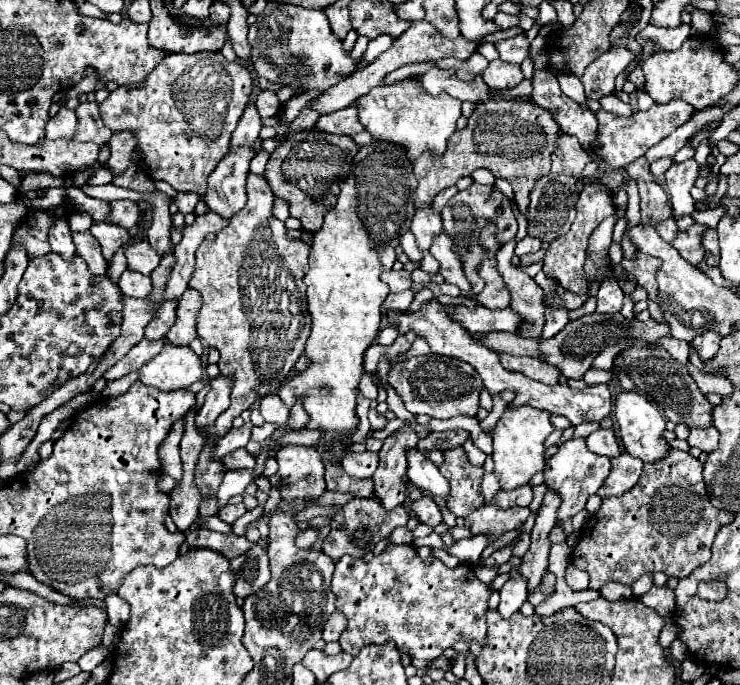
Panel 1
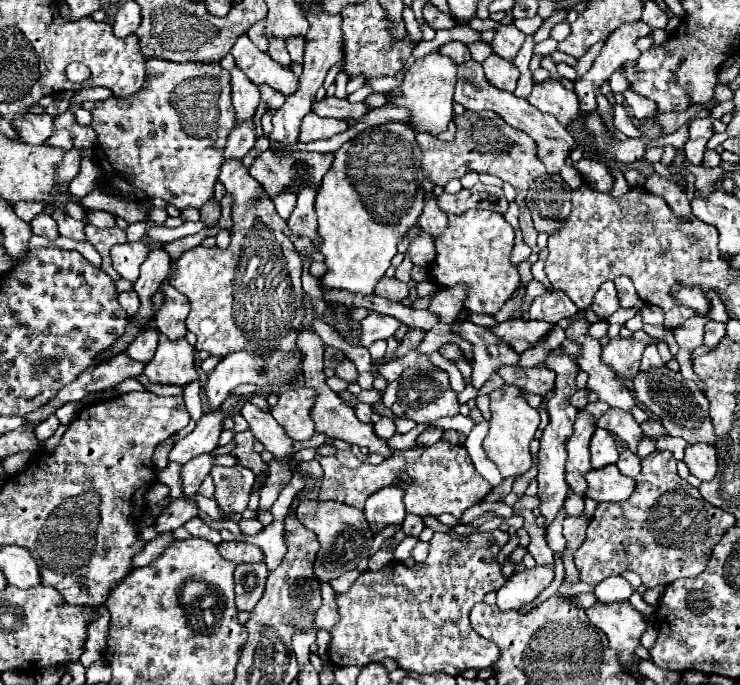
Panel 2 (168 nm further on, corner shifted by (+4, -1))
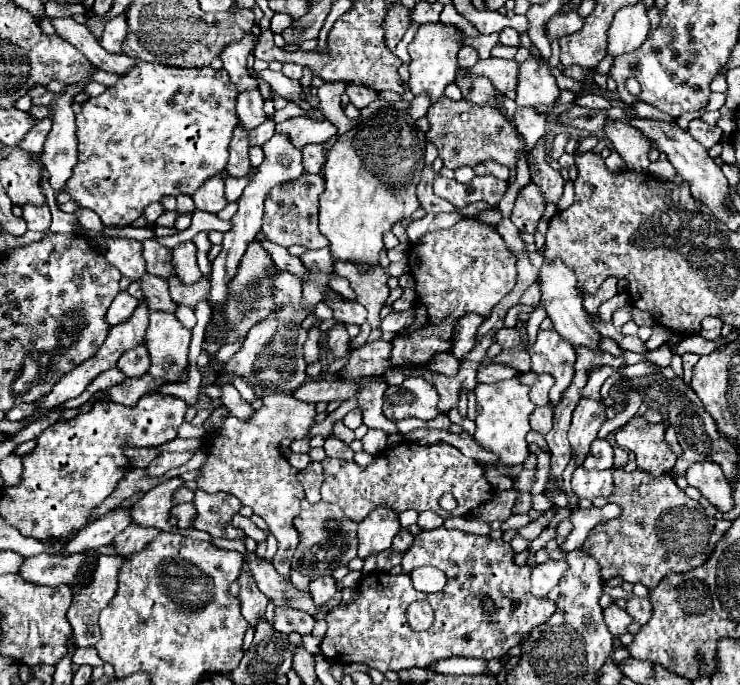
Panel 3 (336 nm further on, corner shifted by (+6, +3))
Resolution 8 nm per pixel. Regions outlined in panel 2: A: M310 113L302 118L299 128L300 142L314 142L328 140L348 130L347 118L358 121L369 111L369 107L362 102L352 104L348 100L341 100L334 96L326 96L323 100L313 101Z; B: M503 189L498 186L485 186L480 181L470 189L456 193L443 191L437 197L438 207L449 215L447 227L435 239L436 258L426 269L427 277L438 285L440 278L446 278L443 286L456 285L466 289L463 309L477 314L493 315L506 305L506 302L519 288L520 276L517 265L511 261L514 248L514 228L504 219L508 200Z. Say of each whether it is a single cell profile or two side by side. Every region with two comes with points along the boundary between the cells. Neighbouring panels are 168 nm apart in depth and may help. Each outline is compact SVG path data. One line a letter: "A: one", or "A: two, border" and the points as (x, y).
A: two, border (311, 111), (322, 117), (331, 116), (345, 119)
B: two, border (449, 215), (458, 215), (468, 208), (492, 209), (502, 215)

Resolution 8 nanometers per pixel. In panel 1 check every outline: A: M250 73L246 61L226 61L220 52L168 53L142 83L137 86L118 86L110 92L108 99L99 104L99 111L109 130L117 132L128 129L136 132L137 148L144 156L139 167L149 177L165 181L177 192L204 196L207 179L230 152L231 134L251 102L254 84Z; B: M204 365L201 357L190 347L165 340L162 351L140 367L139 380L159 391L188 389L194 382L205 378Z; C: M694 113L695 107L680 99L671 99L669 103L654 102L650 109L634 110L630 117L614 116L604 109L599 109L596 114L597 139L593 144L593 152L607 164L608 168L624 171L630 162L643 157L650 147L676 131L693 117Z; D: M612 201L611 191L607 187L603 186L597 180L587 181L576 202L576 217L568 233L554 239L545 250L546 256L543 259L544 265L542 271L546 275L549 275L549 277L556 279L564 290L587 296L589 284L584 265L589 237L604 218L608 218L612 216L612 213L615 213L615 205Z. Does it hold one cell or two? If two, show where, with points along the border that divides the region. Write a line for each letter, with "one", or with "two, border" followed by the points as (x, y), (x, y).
A: one
B: one
C: one
D: one

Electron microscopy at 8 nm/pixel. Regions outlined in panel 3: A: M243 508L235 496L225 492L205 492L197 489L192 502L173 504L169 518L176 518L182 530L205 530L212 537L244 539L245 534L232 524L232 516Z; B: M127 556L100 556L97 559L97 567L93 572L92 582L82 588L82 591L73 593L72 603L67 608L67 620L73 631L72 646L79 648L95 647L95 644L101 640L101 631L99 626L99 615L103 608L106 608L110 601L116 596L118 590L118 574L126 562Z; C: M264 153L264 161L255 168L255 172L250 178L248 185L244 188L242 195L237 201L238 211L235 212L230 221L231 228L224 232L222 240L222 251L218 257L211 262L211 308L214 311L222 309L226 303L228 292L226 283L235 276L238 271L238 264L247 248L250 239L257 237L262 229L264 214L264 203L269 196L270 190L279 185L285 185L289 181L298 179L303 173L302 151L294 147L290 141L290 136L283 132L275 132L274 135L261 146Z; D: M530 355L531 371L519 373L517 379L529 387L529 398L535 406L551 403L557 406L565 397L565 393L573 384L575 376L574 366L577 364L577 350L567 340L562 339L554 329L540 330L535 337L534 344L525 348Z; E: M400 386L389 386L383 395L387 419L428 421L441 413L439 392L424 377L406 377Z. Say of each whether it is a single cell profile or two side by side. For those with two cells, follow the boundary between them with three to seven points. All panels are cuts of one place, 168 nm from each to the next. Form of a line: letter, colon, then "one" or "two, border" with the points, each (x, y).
A: two, border (193, 501), (196, 516), (191, 524), (194, 527)
B: one
C: one
D: two, border (531, 371), (549, 373), (554, 378), (554, 383), (548, 391), (550, 402)
E: one

